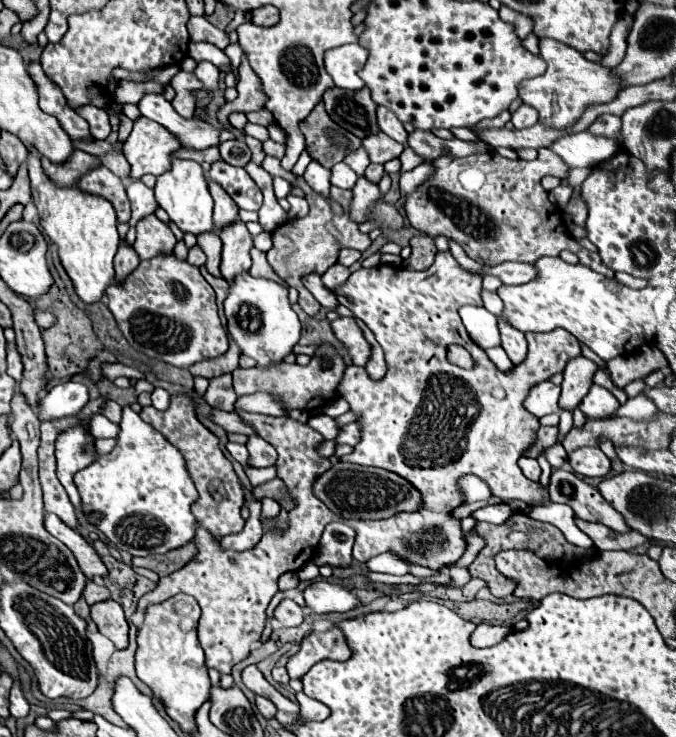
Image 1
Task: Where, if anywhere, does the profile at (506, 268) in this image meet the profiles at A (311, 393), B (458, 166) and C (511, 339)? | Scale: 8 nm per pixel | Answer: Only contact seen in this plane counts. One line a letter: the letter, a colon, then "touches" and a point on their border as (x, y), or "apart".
A: apart
B: touches (507, 261)
C: apart

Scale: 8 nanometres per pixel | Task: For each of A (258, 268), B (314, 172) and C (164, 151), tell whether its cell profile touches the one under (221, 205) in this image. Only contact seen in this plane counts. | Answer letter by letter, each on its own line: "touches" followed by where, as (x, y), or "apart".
A: apart
B: apart
C: apart

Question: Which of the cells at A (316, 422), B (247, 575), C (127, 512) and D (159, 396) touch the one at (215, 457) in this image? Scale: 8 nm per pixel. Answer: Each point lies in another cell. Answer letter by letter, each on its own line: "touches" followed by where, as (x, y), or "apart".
A: apart
B: touches (209, 532)
C: touches (178, 451)
D: touches (162, 410)

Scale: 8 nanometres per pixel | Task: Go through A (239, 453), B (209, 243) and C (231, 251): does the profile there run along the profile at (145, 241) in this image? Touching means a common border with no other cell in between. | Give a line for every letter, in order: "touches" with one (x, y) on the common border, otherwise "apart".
A: apart
B: apart
C: apart

